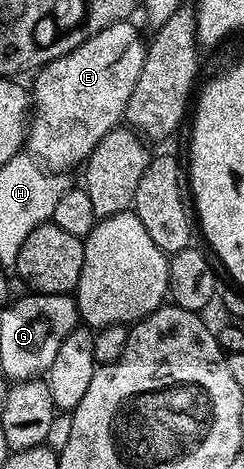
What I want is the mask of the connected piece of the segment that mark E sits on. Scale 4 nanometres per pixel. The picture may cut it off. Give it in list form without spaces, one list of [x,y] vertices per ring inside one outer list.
[[[121,20],[104,30],[91,32],[85,38],[87,40],[76,45],[71,52],[55,60],[47,59],[34,76],[38,77],[34,80],[34,88],[32,84],[32,115],[26,129],[25,147],[29,155],[50,170],[70,170],[66,168],[73,164],[85,165],[100,138],[123,123],[128,98],[132,98],[132,89],[136,86],[136,78],[140,78],[140,70],[144,70],[147,41],[144,36],[142,40],[134,22]]]

